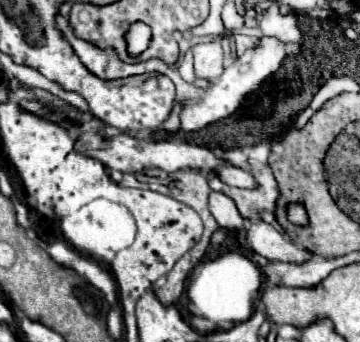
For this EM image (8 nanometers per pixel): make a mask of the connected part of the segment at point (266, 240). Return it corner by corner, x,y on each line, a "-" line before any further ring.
254,222
248,226
248,244
252,250
270,262
292,262
292,264
304,264
312,260
312,252
298,248
292,244
286,234
274,230
266,222

